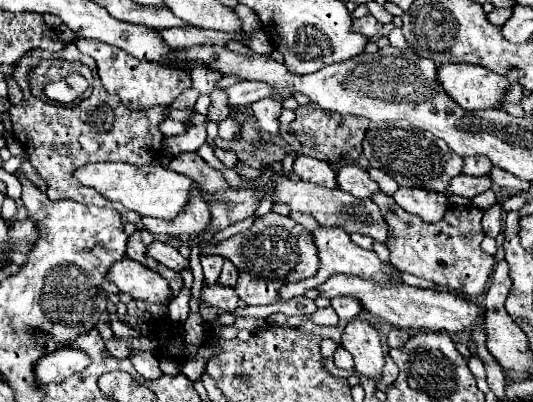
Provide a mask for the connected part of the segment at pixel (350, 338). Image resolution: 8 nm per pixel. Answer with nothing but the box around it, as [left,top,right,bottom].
[342,318,384,380]

